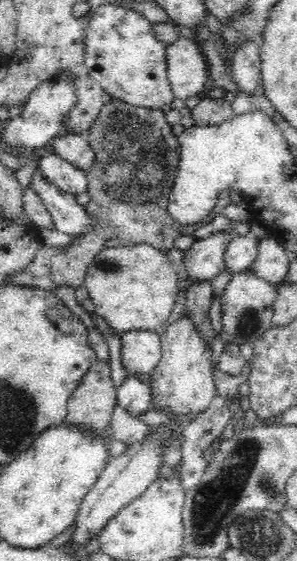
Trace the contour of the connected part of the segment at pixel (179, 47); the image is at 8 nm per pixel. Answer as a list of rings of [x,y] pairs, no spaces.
[[[180,37],[165,49],[169,83],[175,98],[185,101],[200,95],[209,75],[202,48],[190,38]]]

